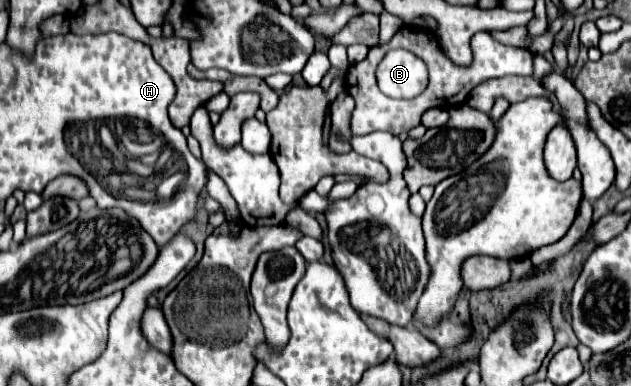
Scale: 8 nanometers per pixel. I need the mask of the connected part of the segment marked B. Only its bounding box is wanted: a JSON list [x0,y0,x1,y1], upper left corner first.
[376,48,428,98]

